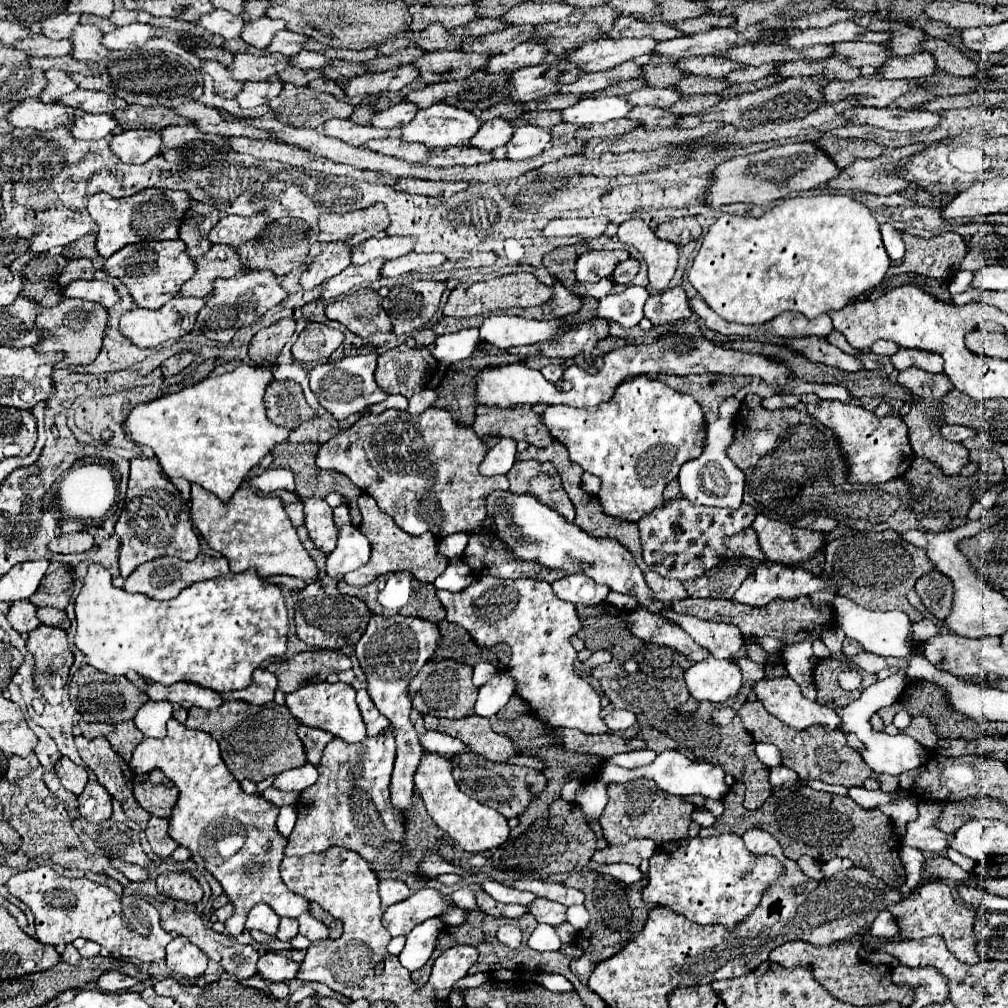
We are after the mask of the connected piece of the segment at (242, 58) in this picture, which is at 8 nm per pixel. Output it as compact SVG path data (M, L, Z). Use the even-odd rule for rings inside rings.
M237 53L233 65L229 65L233 79L241 81L267 81L269 77L285 71L291 65L291 57L287 55L251 55Z

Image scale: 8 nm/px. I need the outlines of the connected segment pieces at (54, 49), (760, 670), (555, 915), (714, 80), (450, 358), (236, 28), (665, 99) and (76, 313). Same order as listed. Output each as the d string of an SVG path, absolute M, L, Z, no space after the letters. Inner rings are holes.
M35 35L23 41L17 41L13 45L15 49L23 49L27 51L31 57L63 57L63 55L71 55L71 39L47 39L45 35Z
M747 657L737 659L735 663L741 667L743 679L745 679L745 681L749 681L749 683L757 683L757 681L761 681L761 679L765 677L765 667L763 667L761 663L755 663L755 661L747 659Z
M535 899L535 901L529 905L529 913L533 913L539 923L559 925L559 923L565 923L563 915L567 913L567 907L563 907L561 903L549 901L549 899Z
M685 75L677 85L685 95L693 93L721 93L727 89L725 77L709 77L709 75Z
M473 327L473 329L437 337L431 353L443 367L447 367L447 365L453 365L461 359L471 357L471 353L477 349L477 345L479 345L479 331Z
M215 9L209 15L203 15L197 23L201 27L205 27L207 31L217 33L225 39L239 37L239 31L243 31L243 27L245 27L245 21L241 19L241 15L231 15L229 11L219 11L219 9Z
M643 87L627 95L633 105L657 105L657 107L671 107L675 105L683 93L675 91L675 87Z
M63 299L55 307L47 307L47 309L39 311L37 327L49 329L53 333L53 337L43 339L39 345L35 345L35 349L41 353L63 351L65 359L59 363L59 367L89 365L95 361L95 357L101 351L107 321L109 321L109 311L99 303L91 303L87 299Z

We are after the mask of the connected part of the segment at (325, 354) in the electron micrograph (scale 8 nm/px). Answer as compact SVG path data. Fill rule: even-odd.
M307 323L293 345L293 357L307 365L323 363L343 343L343 333L325 323Z

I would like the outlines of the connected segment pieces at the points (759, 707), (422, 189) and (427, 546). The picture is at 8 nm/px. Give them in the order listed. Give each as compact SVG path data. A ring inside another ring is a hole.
M747 701L747 703L743 703L743 707L739 707L735 711L724 707L716 709L712 713L712 719L716 724L724 726L729 724L736 714L743 719L745 729L753 735L753 739L757 743L777 745L783 753L783 765L793 769L801 779L819 779L825 783L853 787L853 785L863 785L863 781L871 775L871 769L861 759L861 755L855 749L847 747L845 733L841 733L841 731L823 731L823 727L807 727L807 731L791 729L791 727L779 723L777 717L767 713L763 703L759 703L759 701Z
M397 179L393 185L397 191L417 195L453 195L469 187L467 181L423 181L423 179Z
M363 493L359 497L359 509L361 509L361 515L363 515L363 521L359 525L359 531L371 543L371 559L363 567L359 567L357 571L347 573L343 577L345 583L349 583L351 587L363 587L363 585L371 583L375 577L385 575L385 573L393 573L393 571L411 571L415 579L433 583L435 577L439 577L447 569L449 559L443 557L443 553L439 553L439 549L437 549L439 539L435 535L431 535L431 533L423 533L419 537L407 535L403 529L397 527L397 523L389 515L385 515L377 507L375 499L369 497L367 493Z

